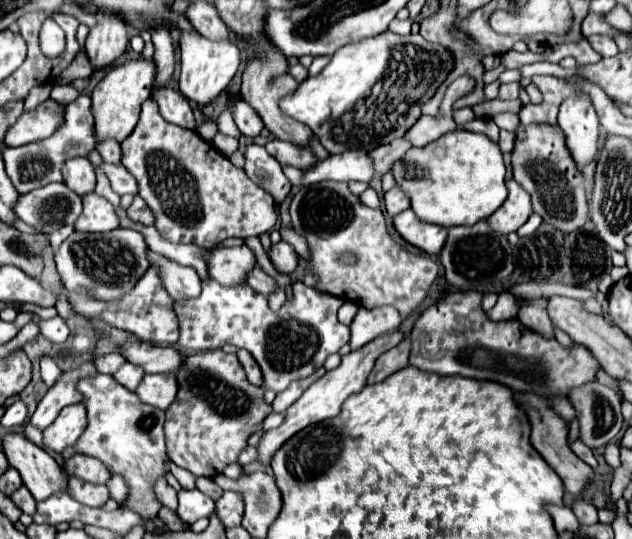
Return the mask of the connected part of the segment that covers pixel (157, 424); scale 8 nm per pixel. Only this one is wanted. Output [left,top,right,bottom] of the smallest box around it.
[61,373,169,519]

